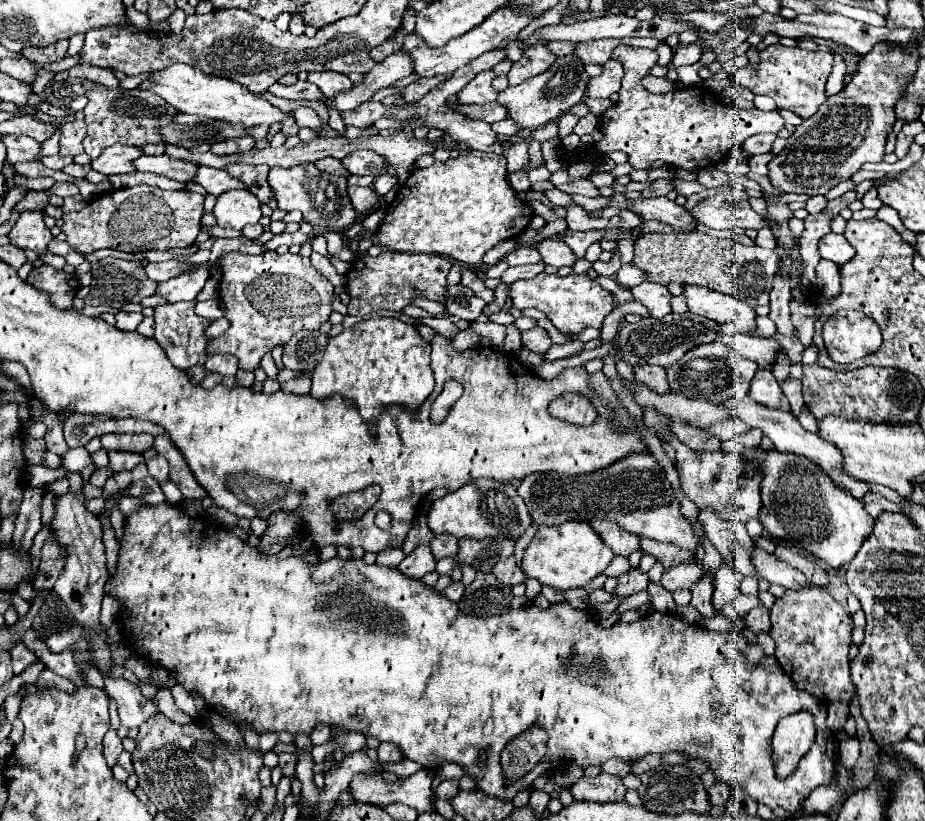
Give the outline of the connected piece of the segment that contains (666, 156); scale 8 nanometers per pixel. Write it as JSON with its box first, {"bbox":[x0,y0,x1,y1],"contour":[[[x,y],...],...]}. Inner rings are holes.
{"bbox":[596,45,784,169],"contour":[[[620,45],[614,49],[612,59],[622,61],[626,75],[618,91],[618,103],[600,117],[604,139],[596,143],[596,149],[602,155],[608,155],[614,149],[624,151],[634,169],[650,169],[656,159],[678,169],[702,169],[722,161],[734,145],[744,143],[748,137],[764,131],[778,133],[784,127],[784,119],[778,111],[766,113],[760,109],[744,111],[738,107],[726,107],[704,87],[676,89],[664,95],[648,93],[640,81],[648,75],[648,69],[656,65],[658,55],[654,49]]]}

